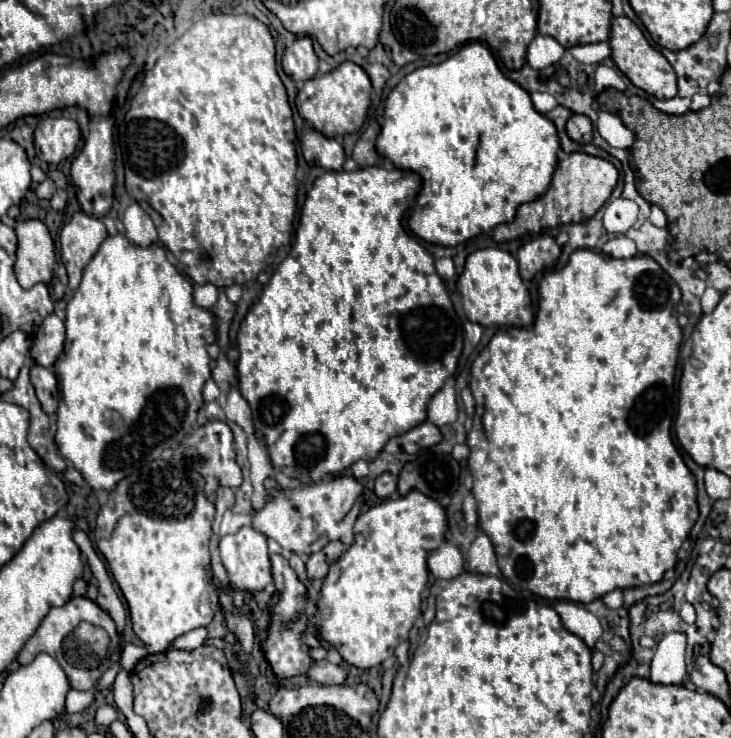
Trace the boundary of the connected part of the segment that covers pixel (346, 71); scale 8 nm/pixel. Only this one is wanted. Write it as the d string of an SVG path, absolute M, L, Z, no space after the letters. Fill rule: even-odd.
M343 62L327 74L315 76L305 82L303 90L297 94L297 110L315 130L325 136L337 138L361 128L367 110L371 106L371 80L367 72L355 62Z

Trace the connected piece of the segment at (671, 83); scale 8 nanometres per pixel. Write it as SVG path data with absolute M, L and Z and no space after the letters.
M627 16L615 18L611 24L611 48L613 48L613 62L619 66L619 70L641 90L655 98L673 98L677 94L677 74L667 62L667 58L655 50L641 28L631 22Z

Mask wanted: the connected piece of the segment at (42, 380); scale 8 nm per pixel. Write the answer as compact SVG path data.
M35 364L31 368L31 384L37 392L37 398L43 406L43 410L47 414L55 414L55 410L57 410L57 378L55 378L53 370Z

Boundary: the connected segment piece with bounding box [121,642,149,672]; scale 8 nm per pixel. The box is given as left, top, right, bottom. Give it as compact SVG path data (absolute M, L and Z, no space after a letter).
M123 642L123 652L121 652L121 666L125 668L125 670L133 670L133 666L141 660L141 658L145 658L149 652L145 650L145 648L139 648L139 646L135 646L135 644L125 644Z

